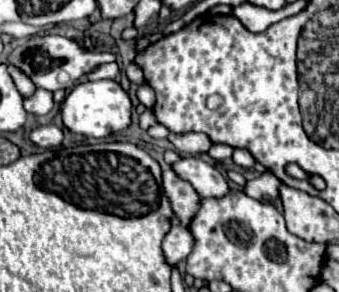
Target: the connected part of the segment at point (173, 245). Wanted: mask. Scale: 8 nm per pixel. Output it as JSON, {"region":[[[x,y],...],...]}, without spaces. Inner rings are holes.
{"region":[[[174,218],[174,224],[166,234],[162,242],[162,250],[166,254],[168,264],[174,264],[174,266],[180,260],[188,258],[188,254],[192,252],[192,232],[188,230],[188,226],[182,226],[178,218]]]}

